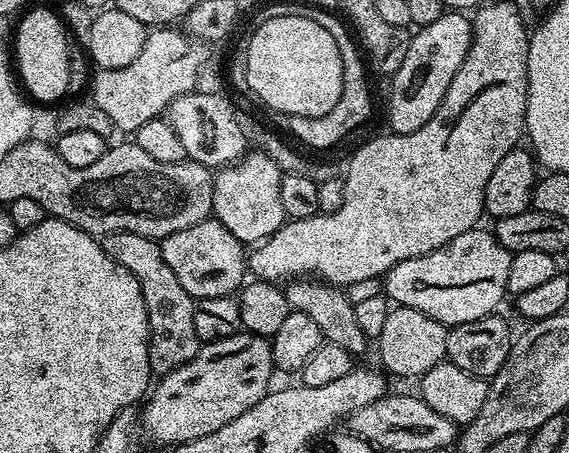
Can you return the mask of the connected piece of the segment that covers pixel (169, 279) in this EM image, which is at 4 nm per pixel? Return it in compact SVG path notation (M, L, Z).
M113 232L102 235L107 255L121 264L141 284L141 296L147 313L147 347L151 373L162 376L193 360L200 348L197 327L193 325L196 299L185 292L173 268L165 264L163 247L156 239L137 236L137 232Z

